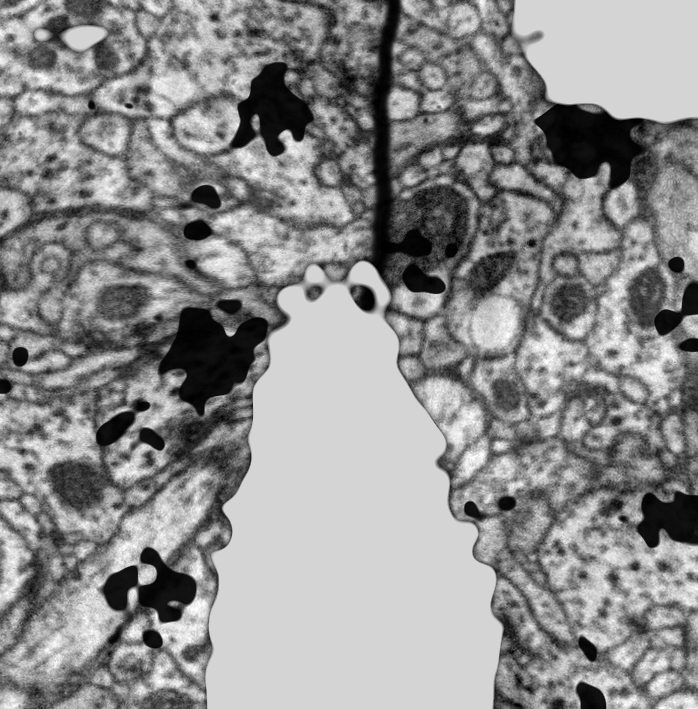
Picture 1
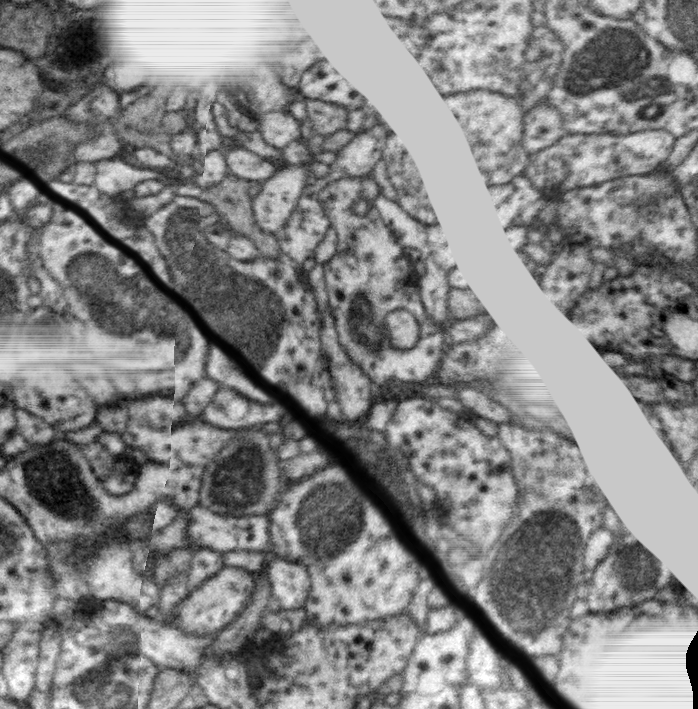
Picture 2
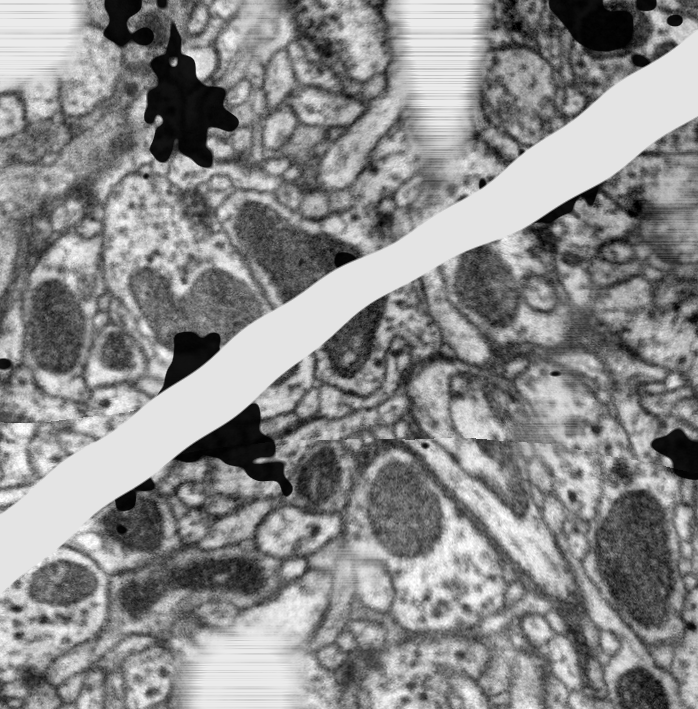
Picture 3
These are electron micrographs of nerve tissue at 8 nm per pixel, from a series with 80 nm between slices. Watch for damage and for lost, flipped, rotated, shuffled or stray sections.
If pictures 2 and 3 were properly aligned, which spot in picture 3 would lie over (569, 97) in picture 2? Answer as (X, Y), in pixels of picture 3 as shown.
(590, 60)

